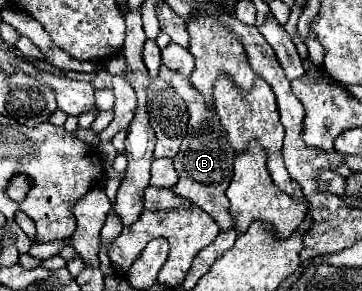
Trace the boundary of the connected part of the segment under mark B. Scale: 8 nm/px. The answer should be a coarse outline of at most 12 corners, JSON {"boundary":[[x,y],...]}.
{"boundary":[[186,76],[159,78],[182,96],[188,134],[174,192],[232,230],[226,188],[236,152],[212,104]]}

